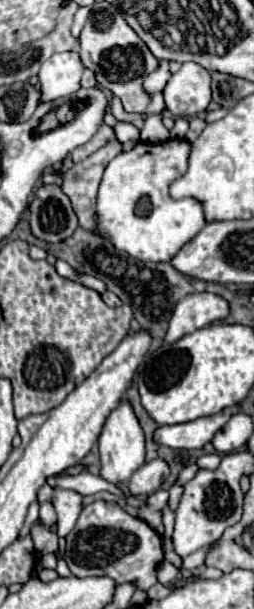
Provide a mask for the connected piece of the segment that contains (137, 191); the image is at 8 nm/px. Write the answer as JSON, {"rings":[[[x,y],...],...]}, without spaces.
{"rings":[[[169,139],[165,143],[139,143],[129,153],[119,153],[105,169],[99,195],[97,195],[97,231],[101,237],[109,239],[119,251],[129,253],[135,259],[143,261],[171,261],[179,249],[191,241],[205,227],[203,203],[197,199],[179,199],[175,201],[169,195],[169,185],[187,171],[187,161],[191,153],[191,143],[185,139]]]}

